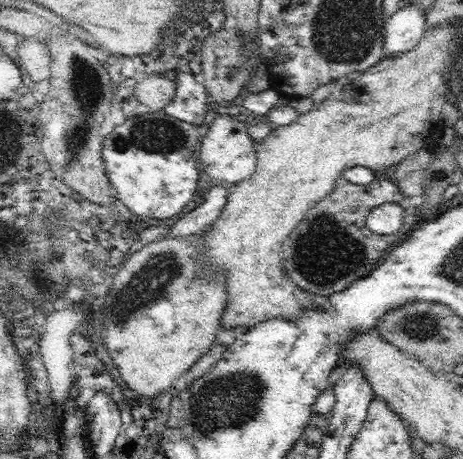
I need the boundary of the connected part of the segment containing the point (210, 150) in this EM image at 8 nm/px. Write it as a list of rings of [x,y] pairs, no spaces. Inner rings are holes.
[[[219,112],[209,125],[205,137],[201,139],[201,164],[209,176],[207,186],[220,185],[230,188],[250,178],[256,170],[257,158],[254,150],[255,142],[250,137],[244,121],[226,113]]]

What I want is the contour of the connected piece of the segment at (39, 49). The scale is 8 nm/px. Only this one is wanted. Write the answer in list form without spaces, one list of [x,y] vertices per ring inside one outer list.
[[[22,38],[22,40],[24,42],[20,42],[20,46],[18,46],[18,56],[22,60],[22,66],[30,72],[30,78],[34,82],[50,78],[50,54],[48,54],[48,47],[35,38]]]

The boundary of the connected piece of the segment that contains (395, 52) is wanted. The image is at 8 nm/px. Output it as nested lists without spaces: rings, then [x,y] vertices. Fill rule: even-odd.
[[[405,3],[385,23],[383,51],[387,56],[400,56],[412,50],[427,29],[425,15],[415,4]]]

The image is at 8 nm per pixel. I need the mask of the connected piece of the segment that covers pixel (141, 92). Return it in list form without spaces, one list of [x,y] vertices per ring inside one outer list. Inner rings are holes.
[[[141,75],[137,79],[134,96],[145,111],[163,111],[174,98],[176,86],[172,77],[167,75]]]

